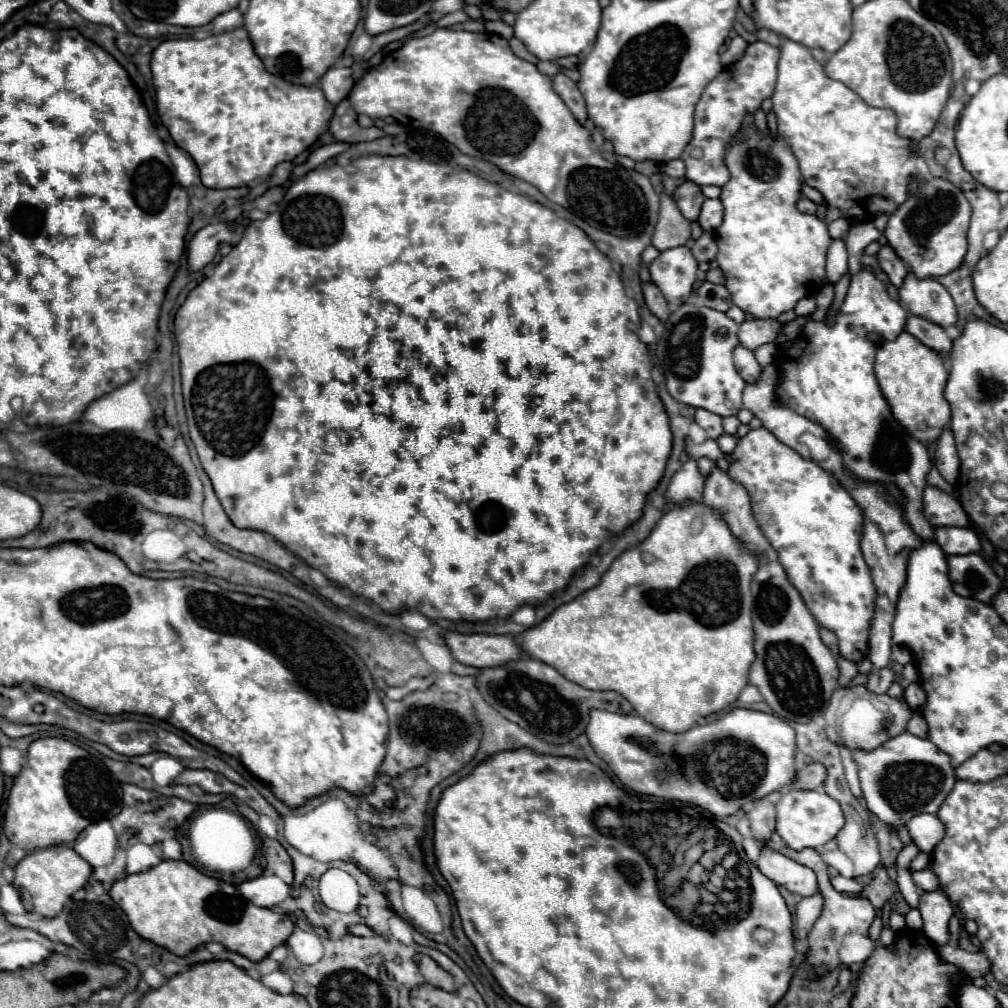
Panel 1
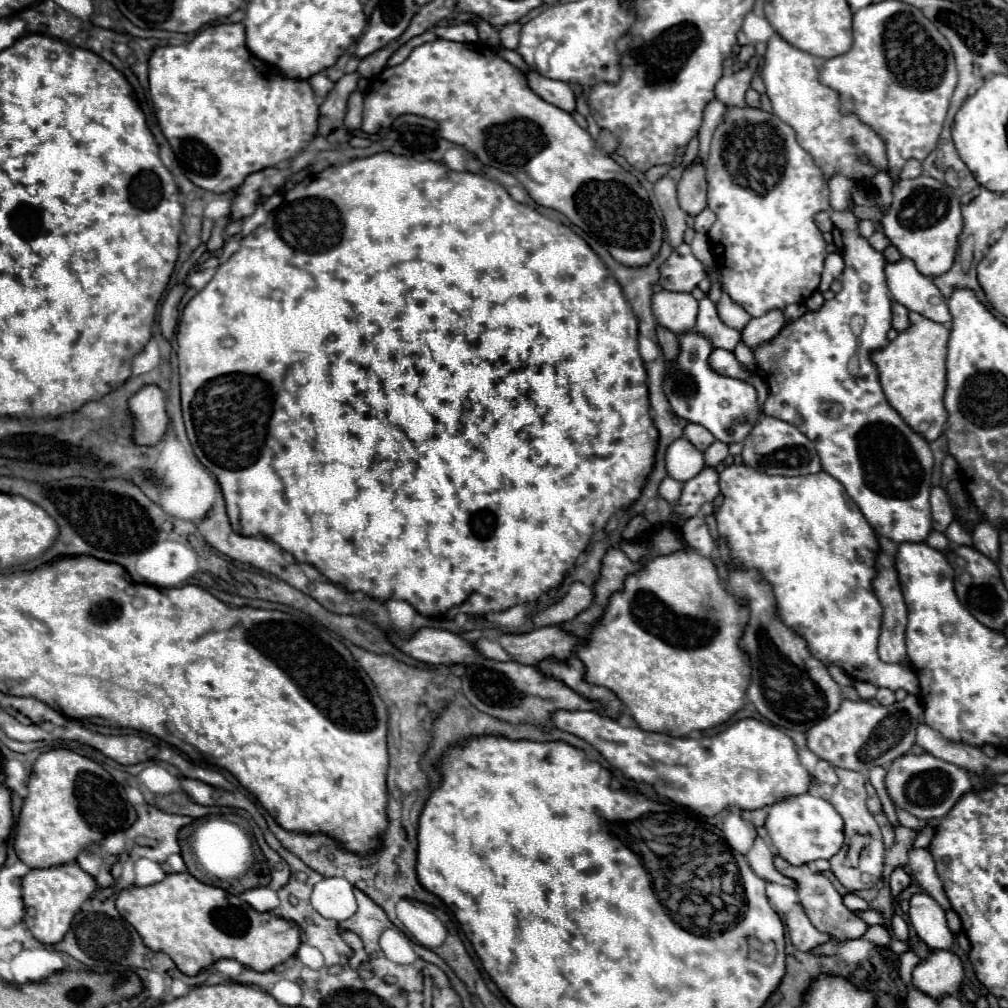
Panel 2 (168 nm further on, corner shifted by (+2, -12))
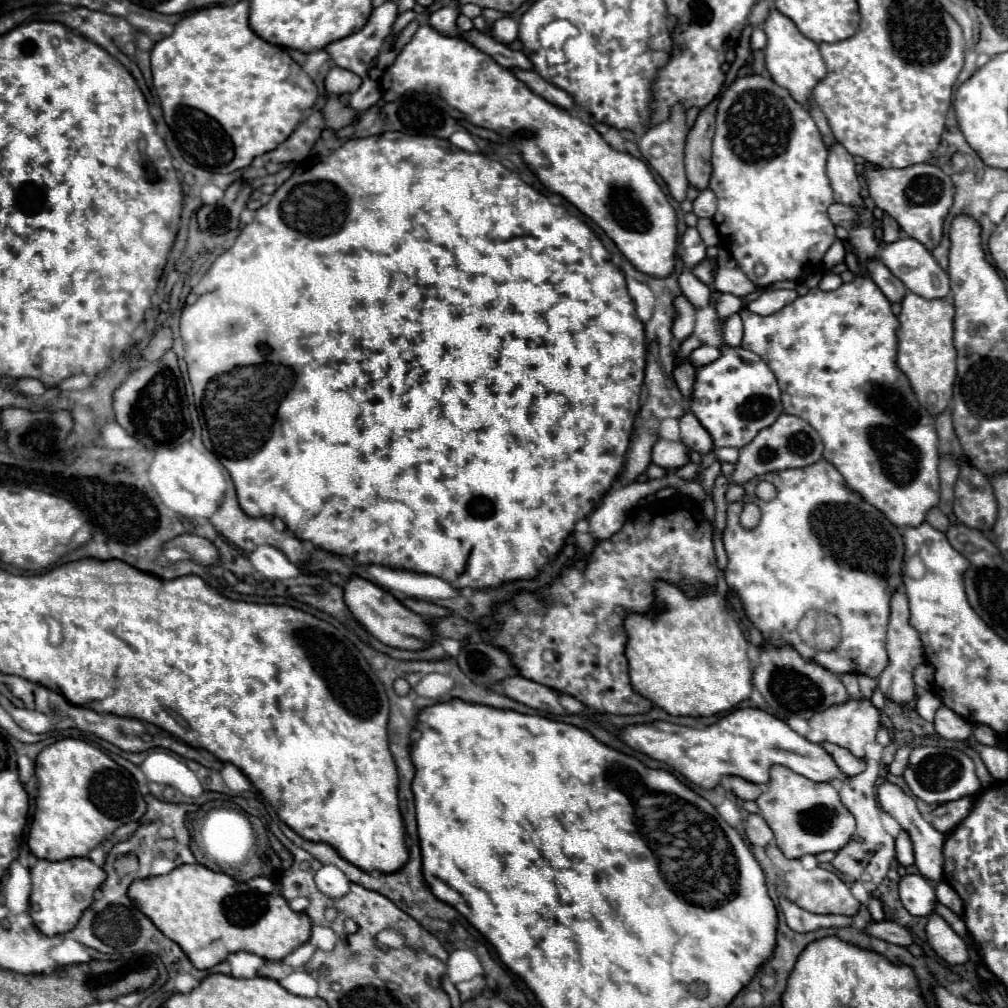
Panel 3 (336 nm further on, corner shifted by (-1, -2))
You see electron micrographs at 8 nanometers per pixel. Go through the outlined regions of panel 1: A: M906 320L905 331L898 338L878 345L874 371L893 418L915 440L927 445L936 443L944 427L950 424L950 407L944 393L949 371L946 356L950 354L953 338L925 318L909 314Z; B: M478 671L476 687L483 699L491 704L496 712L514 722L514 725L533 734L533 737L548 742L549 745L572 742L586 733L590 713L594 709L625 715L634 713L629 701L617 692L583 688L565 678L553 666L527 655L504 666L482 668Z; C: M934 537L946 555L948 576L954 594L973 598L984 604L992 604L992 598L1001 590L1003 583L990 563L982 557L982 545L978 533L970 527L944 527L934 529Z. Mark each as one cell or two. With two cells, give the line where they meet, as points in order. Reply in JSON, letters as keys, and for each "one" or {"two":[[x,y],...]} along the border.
{"A":{"two":[[905,331],[908,331],[923,344],[945,357]]},"B":"one","C":{"two":[[980,554],[977,552],[946,555]]}}

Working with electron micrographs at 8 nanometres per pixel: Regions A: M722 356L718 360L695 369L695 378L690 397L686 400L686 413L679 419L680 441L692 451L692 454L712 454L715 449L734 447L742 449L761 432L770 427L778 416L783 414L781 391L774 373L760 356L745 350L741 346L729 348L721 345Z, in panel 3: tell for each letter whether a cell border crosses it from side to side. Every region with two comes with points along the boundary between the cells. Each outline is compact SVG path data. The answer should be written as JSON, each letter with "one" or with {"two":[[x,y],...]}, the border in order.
{"A":{"two":[[686,410],[697,419],[709,434],[714,449]]}}

